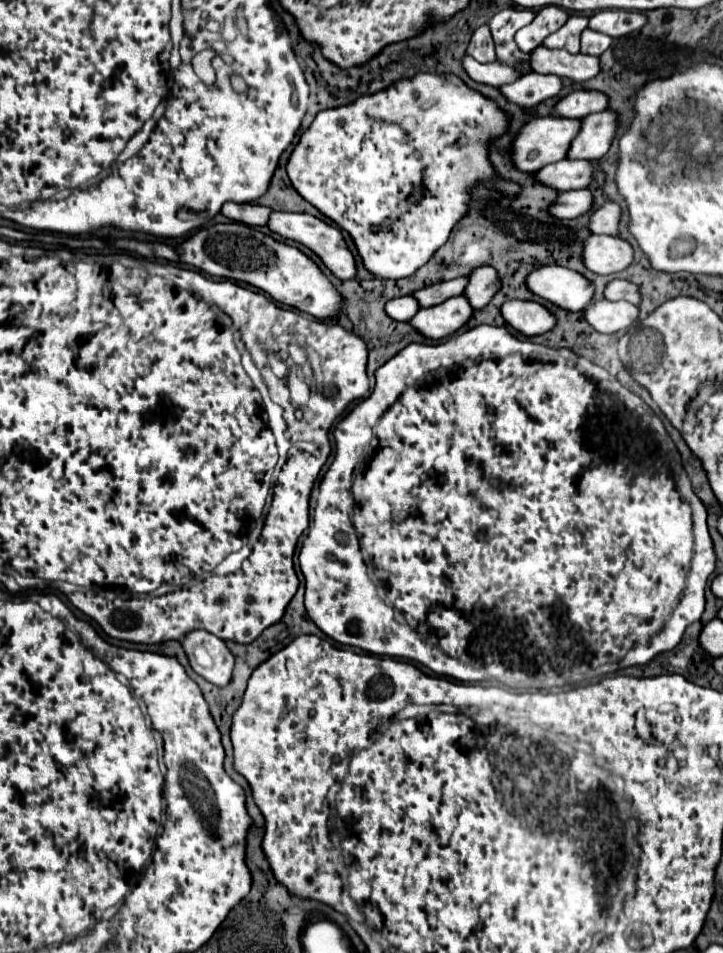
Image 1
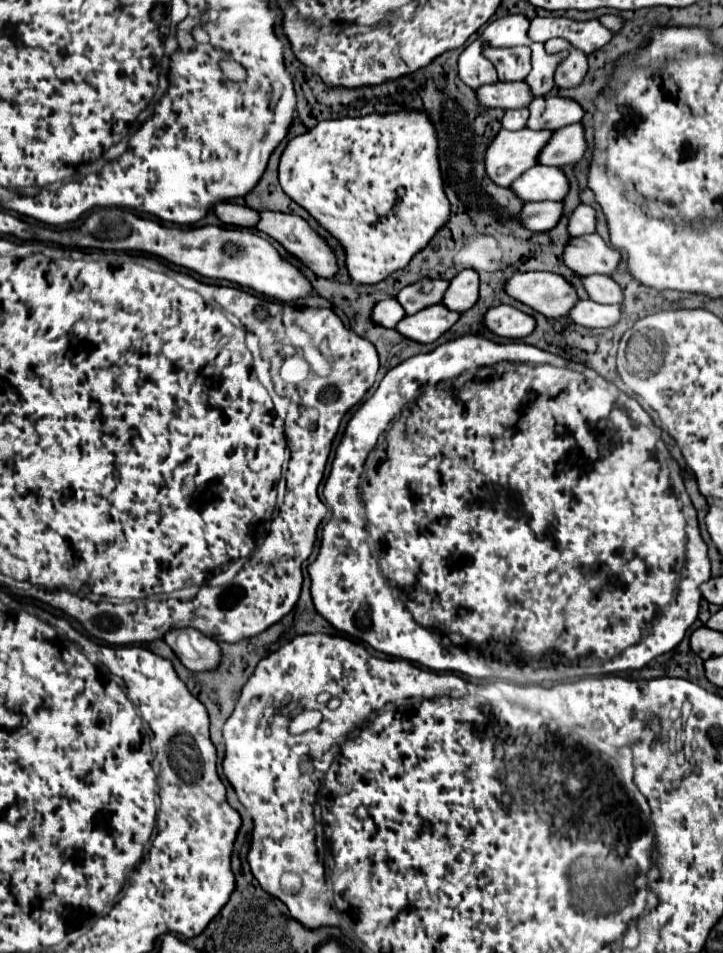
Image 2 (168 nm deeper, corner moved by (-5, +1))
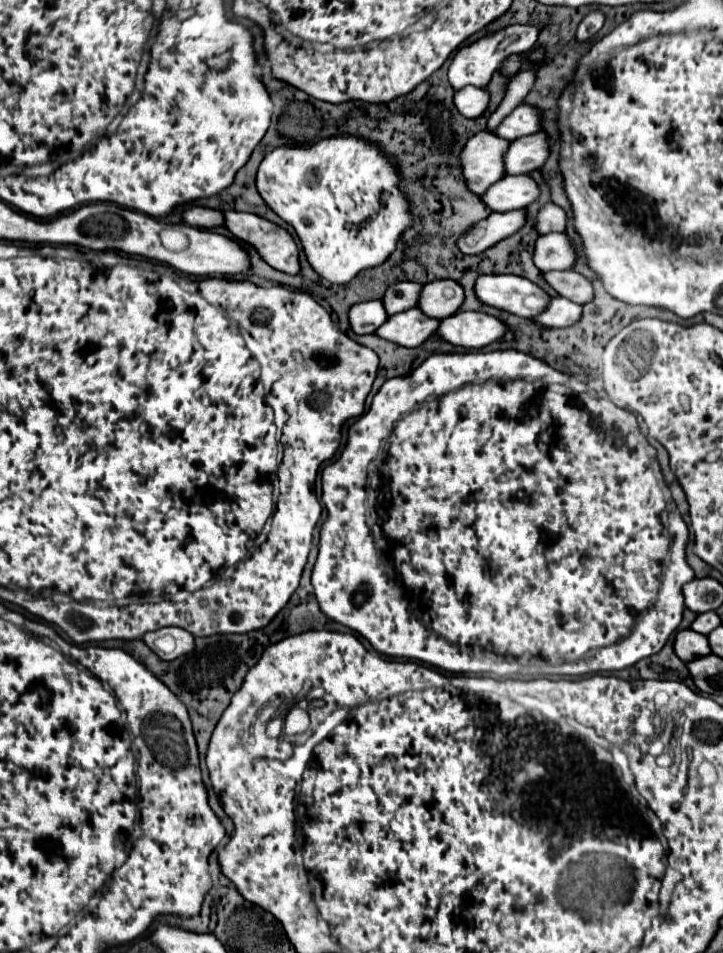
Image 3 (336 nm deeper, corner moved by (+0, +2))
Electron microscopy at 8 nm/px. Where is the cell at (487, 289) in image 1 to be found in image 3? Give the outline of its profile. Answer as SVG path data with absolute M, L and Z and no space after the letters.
M435 280L421 288L417 308L429 318L443 320L463 304L463 288L453 280Z

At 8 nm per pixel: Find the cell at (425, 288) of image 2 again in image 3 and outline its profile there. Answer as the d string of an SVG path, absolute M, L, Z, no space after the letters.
M397 282L397 284L389 286L383 296L385 312L391 316L391 314L413 308L415 296L419 296L419 288L421 288L421 284L415 284L415 282Z

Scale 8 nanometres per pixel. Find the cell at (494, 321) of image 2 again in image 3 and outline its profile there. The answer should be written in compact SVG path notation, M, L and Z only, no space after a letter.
M457 312L439 322L437 336L453 346L483 348L503 336L505 324L483 312Z

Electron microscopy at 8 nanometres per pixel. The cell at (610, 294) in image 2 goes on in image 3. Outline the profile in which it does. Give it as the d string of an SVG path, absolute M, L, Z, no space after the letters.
M573 270L545 272L543 278L559 296L573 300L575 304L587 304L587 300L591 300L591 296L593 296L591 282Z

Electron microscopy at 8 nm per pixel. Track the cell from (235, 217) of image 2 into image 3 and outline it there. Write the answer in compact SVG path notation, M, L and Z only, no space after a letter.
M189 206L183 214L183 224L193 226L193 228L215 228L215 226L223 226L223 214L219 210L211 210L211 208L201 208L201 206Z

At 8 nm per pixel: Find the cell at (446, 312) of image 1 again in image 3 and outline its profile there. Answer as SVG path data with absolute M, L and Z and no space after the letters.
M411 308L389 316L385 324L375 330L375 334L405 348L417 348L435 332L437 324L437 320L423 316L423 312L419 312L417 308Z

